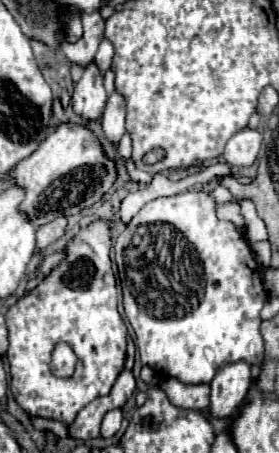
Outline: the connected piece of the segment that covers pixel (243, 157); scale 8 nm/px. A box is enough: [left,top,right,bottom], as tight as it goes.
[224,129,262,167]

